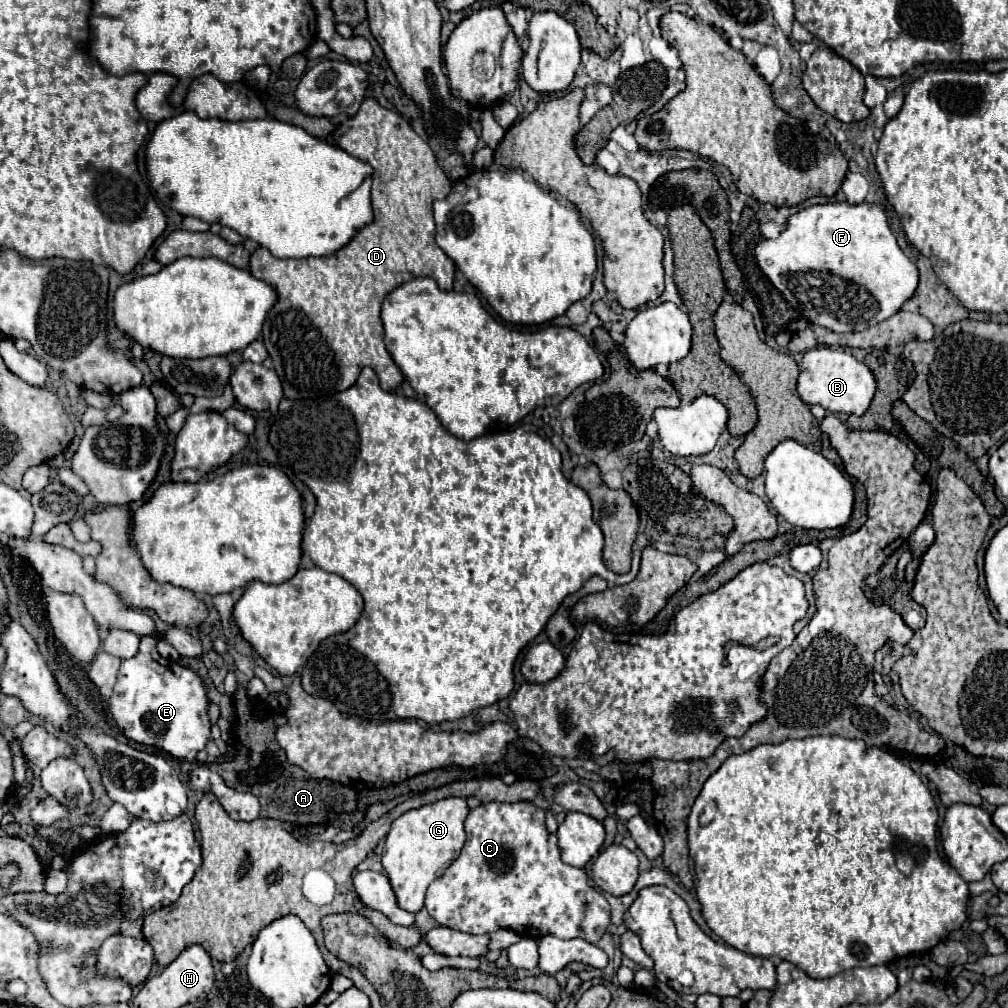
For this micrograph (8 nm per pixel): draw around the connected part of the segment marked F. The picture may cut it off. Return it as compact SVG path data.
M848 202L808 206L786 220L786 228L778 238L758 240L754 256L760 270L784 296L788 306L796 308L796 312L812 324L832 332L860 332L890 318L918 288L916 264L900 250L882 208L870 202L854 206Z

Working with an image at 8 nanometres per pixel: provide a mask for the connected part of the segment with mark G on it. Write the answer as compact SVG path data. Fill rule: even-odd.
M450 796L414 810L404 812L390 826L386 844L382 850L382 866L396 892L398 906L408 912L420 912L424 908L424 896L428 886L444 874L444 870L456 860L466 842L464 820L470 808L466 798Z

